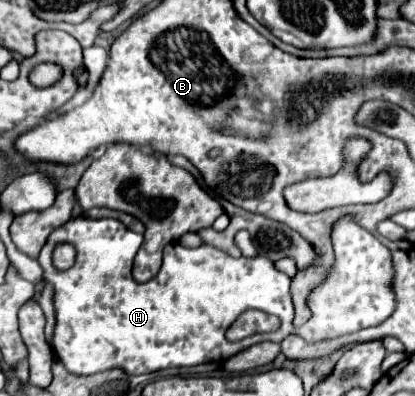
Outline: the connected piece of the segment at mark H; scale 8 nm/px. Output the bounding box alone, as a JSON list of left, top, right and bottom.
[37,215,295,375]

